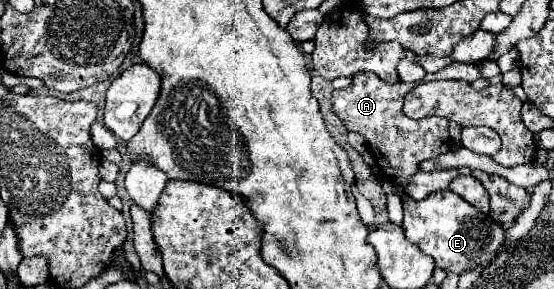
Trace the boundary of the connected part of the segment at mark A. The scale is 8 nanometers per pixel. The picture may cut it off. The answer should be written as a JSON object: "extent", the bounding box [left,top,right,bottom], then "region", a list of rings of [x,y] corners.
{"extent":[332,62,480,188],"region":[[[454,62],[436,74],[426,74],[421,81],[414,83],[396,82],[388,84],[378,78],[374,72],[358,72],[352,78],[352,84],[344,90],[332,92],[332,104],[336,116],[344,122],[348,130],[362,134],[368,140],[370,152],[376,158],[376,166],[388,178],[392,178],[398,186],[406,188],[414,172],[418,172],[418,164],[422,160],[434,158],[442,152],[450,150],[450,136],[448,136],[448,120],[446,118],[422,118],[412,120],[402,112],[404,94],[410,92],[418,84],[432,80],[465,80],[472,83],[480,78],[480,70],[476,64],[462,64]]]}

